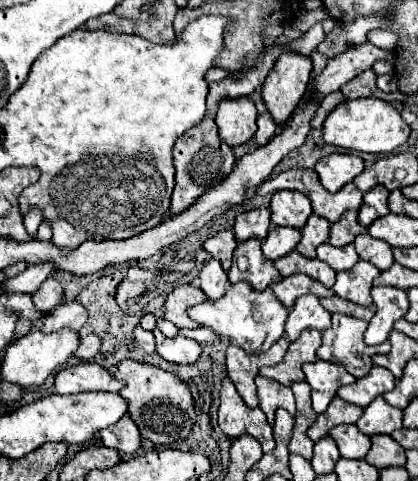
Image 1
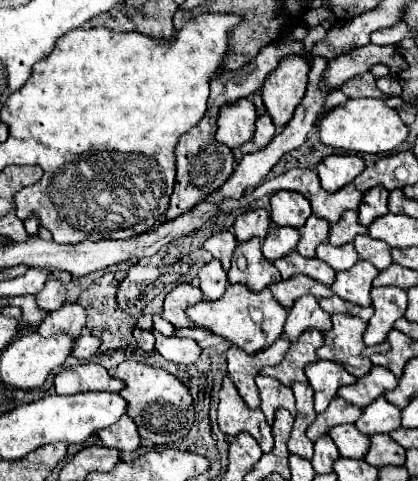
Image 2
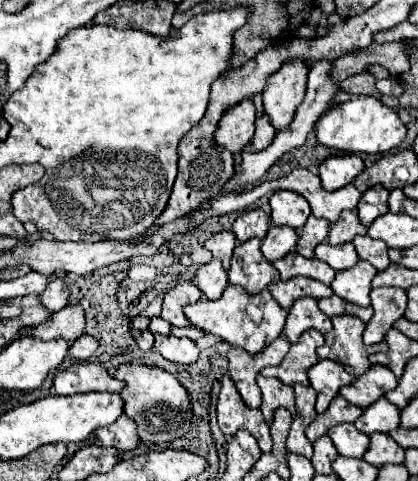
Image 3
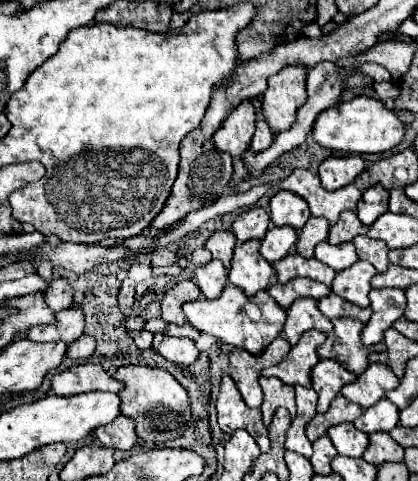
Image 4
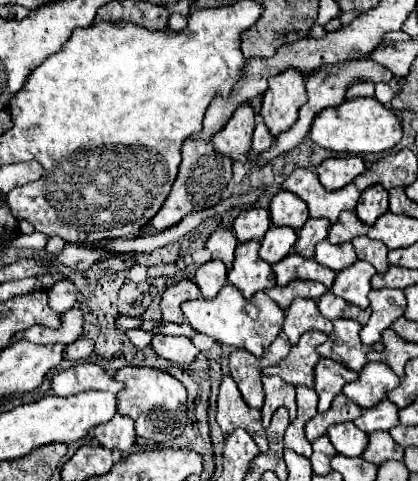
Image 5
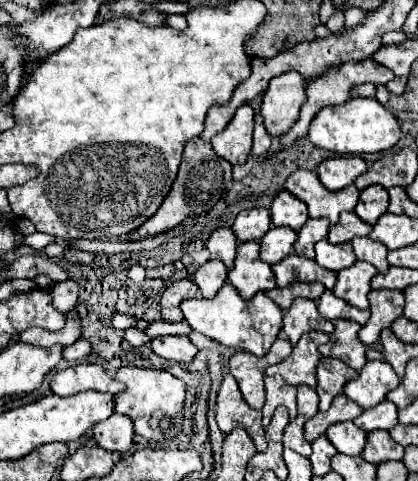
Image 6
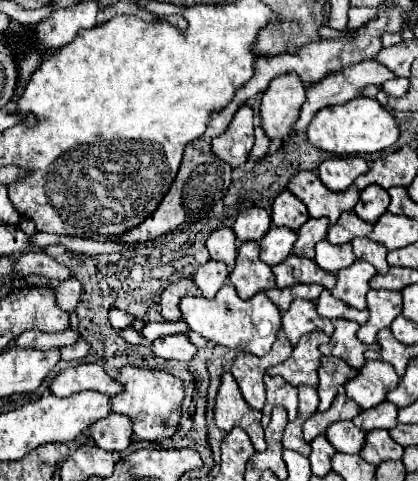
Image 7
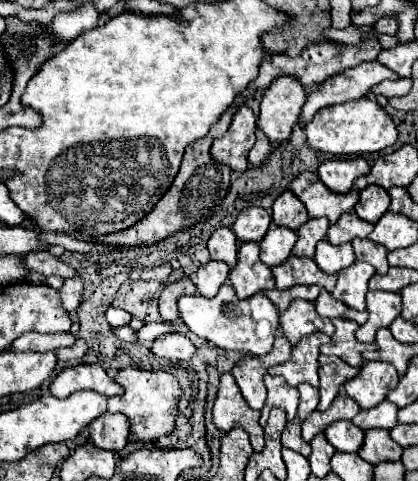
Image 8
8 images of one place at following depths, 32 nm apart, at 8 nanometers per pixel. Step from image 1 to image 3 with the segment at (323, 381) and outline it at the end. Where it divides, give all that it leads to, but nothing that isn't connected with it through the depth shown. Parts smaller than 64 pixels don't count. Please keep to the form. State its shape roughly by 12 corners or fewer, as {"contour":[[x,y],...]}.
{"contour":[[334,360],[308,368],[316,412],[324,412],[338,390],[356,378]]}

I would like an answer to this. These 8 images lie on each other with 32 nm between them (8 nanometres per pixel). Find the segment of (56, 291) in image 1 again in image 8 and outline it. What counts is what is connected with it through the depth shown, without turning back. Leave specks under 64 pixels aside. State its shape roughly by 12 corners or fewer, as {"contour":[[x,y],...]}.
{"contour":[[78,276],[64,280],[60,294],[66,312],[78,308],[82,282]]}

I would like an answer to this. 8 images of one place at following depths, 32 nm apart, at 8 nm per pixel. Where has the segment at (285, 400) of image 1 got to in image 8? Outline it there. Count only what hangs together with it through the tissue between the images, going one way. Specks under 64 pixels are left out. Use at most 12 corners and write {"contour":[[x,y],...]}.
{"contour":[[264,376],[268,400],[260,426],[268,422],[272,408],[284,408],[294,420],[298,390],[280,376]]}

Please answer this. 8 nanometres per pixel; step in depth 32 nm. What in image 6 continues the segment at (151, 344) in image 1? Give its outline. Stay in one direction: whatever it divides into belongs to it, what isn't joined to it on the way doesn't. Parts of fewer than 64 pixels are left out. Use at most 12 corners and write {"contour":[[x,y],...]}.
{"contour":[[138,328],[124,332],[132,346],[138,348],[150,342],[150,336]]}

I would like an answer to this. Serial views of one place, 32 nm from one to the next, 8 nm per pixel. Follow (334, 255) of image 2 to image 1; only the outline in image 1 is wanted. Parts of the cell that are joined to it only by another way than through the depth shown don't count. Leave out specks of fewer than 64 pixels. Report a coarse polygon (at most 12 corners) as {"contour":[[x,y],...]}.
{"contour":[[354,244],[318,246],[318,258],[332,270],[350,270],[360,258]]}

